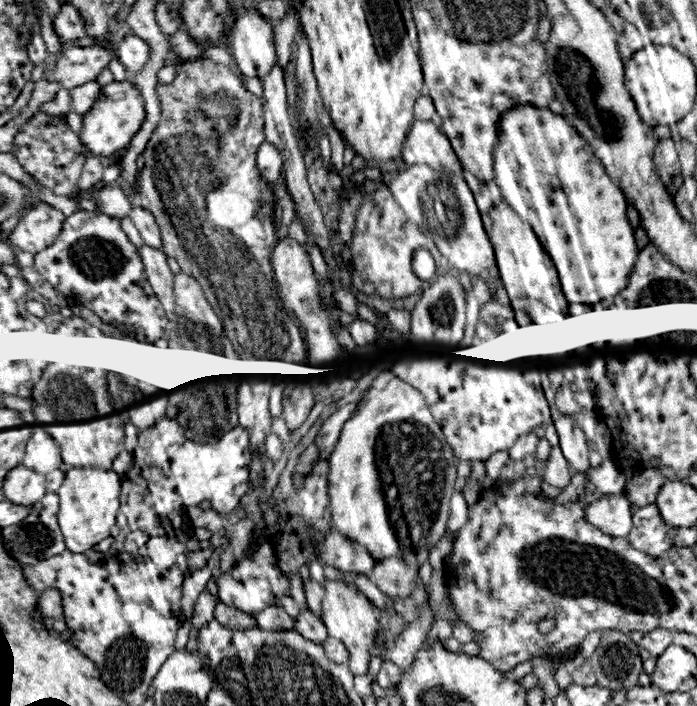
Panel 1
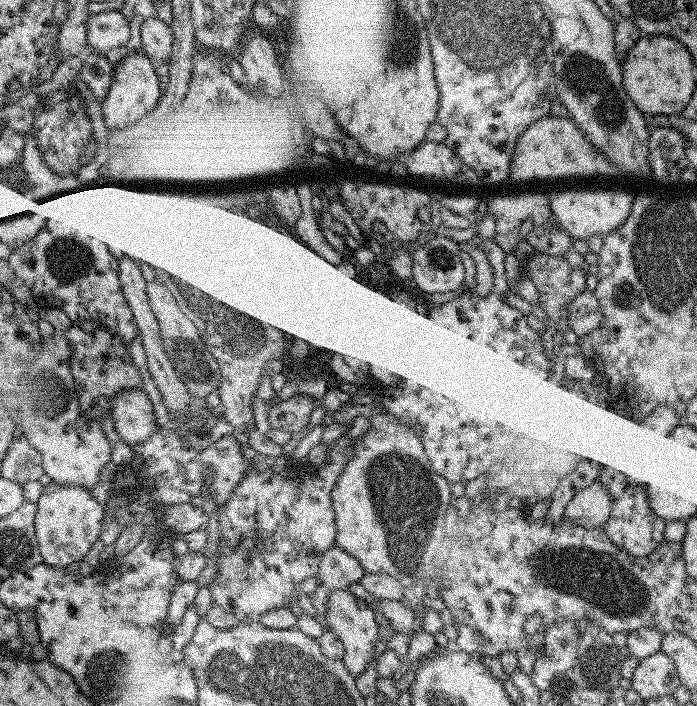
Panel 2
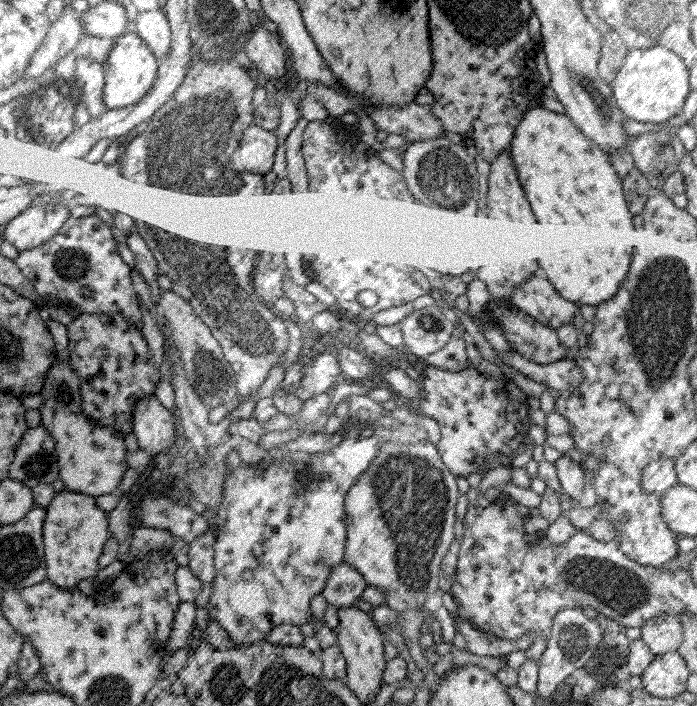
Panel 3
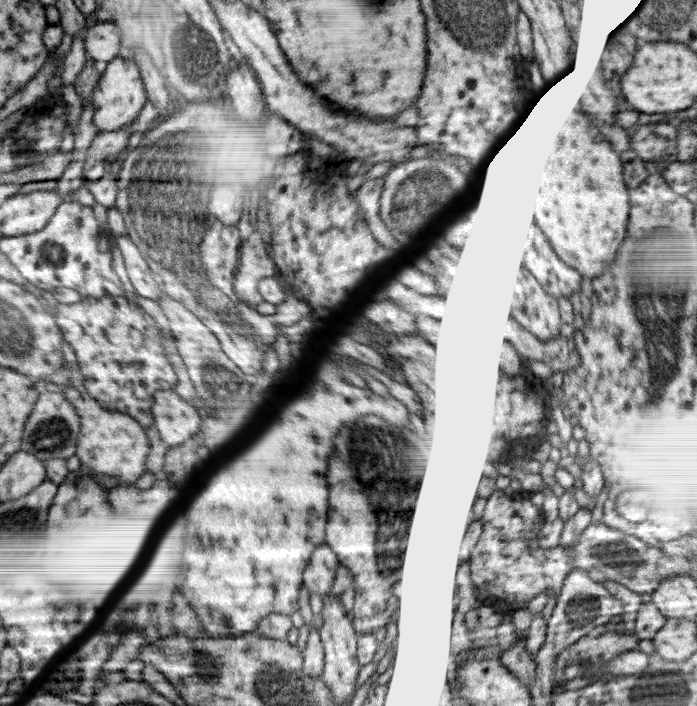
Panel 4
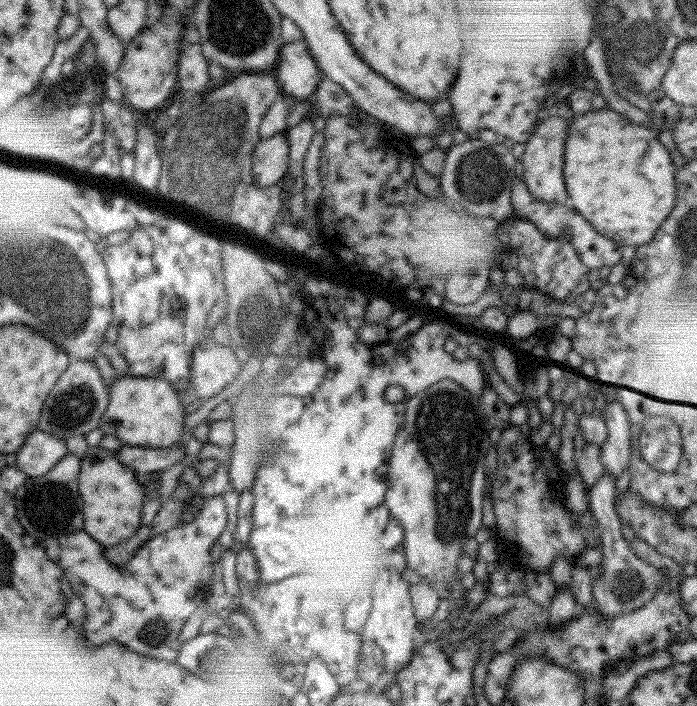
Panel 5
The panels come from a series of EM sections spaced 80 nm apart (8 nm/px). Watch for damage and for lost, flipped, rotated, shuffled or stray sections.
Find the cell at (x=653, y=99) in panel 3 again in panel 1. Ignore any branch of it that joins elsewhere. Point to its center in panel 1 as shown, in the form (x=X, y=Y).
(x=663, y=83)

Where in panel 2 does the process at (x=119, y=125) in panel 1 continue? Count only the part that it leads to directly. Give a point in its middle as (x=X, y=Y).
(x=135, y=87)

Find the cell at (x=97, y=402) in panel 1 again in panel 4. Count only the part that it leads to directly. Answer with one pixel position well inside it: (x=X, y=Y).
(x=111, y=442)

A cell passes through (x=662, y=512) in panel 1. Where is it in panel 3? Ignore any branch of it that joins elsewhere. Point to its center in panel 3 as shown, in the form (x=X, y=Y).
(x=685, y=510)

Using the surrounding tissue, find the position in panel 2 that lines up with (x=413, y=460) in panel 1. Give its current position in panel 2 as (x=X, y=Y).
(x=406, y=490)

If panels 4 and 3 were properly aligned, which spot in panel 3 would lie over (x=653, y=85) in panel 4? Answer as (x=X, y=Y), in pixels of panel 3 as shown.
(x=645, y=91)

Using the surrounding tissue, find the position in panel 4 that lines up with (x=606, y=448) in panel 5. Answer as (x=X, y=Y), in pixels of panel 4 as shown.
(x=582, y=503)

